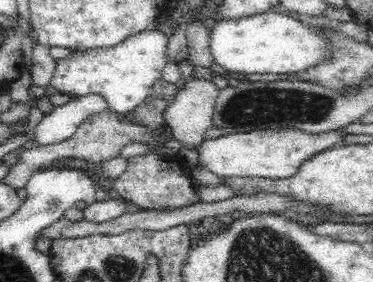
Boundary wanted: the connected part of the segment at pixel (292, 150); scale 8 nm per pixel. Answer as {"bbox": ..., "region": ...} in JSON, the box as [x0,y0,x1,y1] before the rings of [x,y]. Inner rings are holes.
{"bbox":[186,130,344,180],"region":[[[257,130],[252,132],[240,132],[222,135],[215,139],[203,140],[197,146],[197,163],[192,168],[186,168],[190,179],[194,180],[194,169],[206,169],[221,179],[236,178],[269,178],[280,180],[283,178],[290,178],[294,176],[300,168],[300,165],[315,154],[321,153],[322,150],[332,148],[336,142],[340,143],[340,138],[344,136],[344,132],[321,132],[321,133],[307,133],[300,130]]]}

